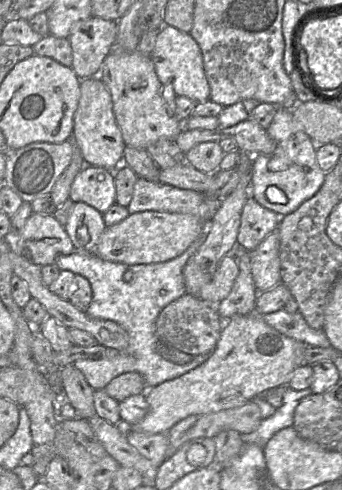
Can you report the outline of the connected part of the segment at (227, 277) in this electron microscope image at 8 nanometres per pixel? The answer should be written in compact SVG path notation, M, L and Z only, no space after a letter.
M235 255L224 256L212 280L202 287L199 298L213 304L221 303L229 295L238 274Z

